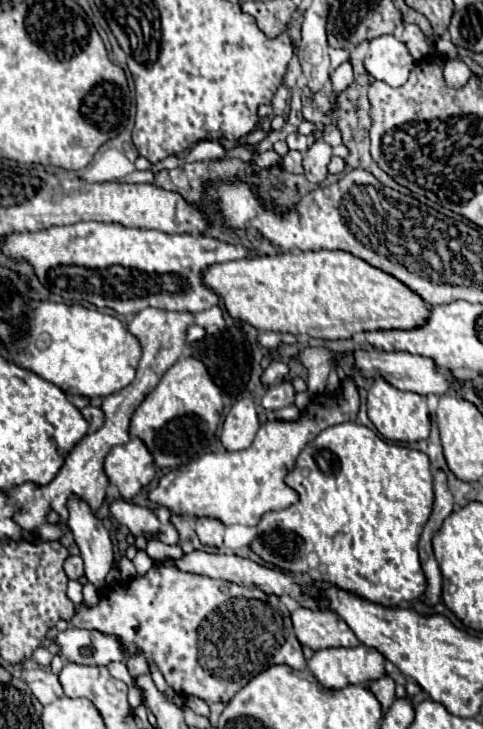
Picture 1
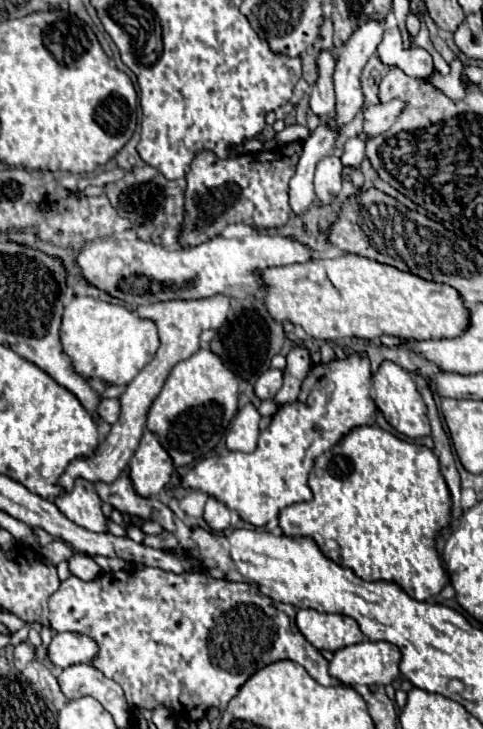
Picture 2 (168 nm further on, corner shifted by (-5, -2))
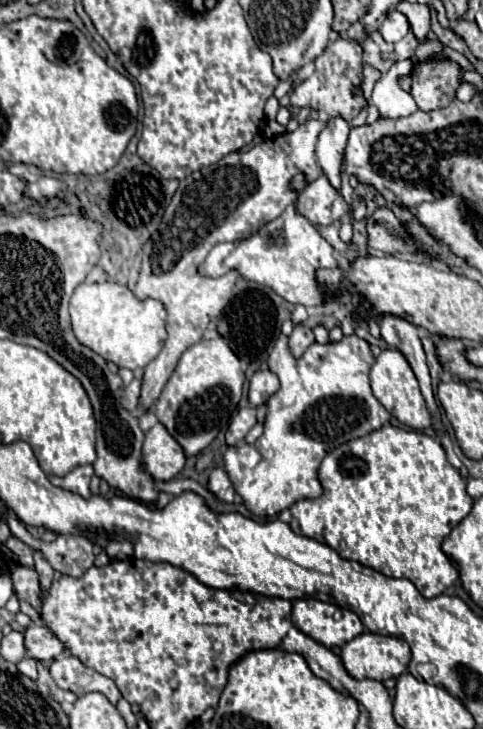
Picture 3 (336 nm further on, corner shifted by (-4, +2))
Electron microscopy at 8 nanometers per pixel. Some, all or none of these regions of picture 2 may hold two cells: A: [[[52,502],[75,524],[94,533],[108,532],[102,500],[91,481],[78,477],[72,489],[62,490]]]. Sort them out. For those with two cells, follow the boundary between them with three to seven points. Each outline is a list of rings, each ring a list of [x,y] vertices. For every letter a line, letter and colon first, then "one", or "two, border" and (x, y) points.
A: one

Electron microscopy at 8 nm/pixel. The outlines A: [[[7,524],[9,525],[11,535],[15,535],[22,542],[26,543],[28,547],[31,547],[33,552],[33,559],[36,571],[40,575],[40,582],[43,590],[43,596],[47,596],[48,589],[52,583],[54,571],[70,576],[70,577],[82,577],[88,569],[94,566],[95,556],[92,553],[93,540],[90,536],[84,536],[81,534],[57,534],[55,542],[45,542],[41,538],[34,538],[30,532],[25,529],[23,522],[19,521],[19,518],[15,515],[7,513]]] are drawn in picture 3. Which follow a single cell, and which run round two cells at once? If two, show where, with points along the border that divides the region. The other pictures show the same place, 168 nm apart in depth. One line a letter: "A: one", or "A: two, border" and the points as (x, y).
A: two, border (34, 551), (39, 551), (55, 569)

